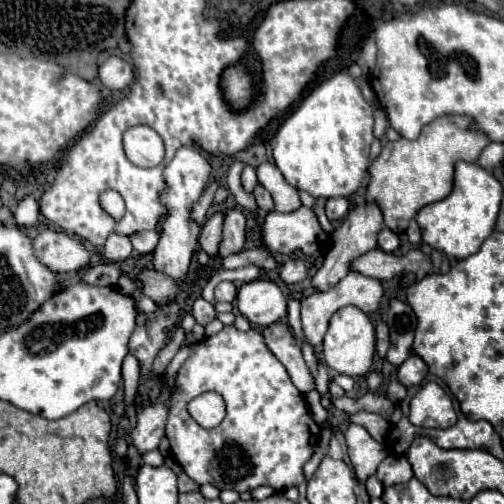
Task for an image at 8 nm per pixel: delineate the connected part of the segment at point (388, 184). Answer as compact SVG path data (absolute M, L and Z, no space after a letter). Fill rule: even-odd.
M442 116L428 124L416 140L400 138L382 146L380 156L368 166L370 182L366 186L364 200L366 204L374 204L382 210L386 228L394 230L396 234L404 232L410 218L414 218L422 206L438 202L450 194L454 162L478 160L482 148L490 140L480 132L468 130L470 122L472 120L466 116Z

